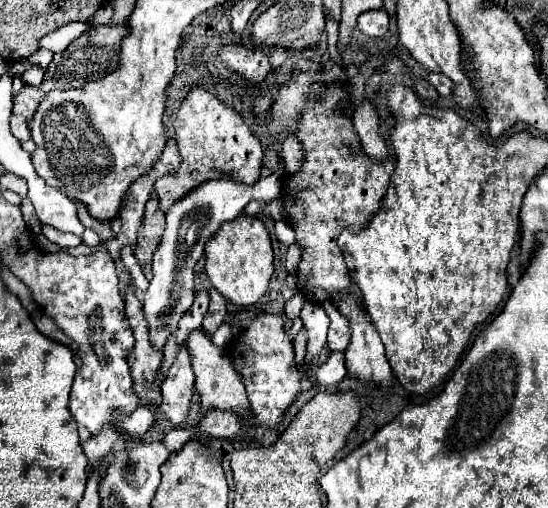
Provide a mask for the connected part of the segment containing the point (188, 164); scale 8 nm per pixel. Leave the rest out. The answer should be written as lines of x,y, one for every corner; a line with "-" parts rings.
198,87
188,91
176,113
174,131
180,145
182,163
178,171
164,175
154,183
162,211
208,179
232,177
244,185
254,185
258,181
262,167
262,143
242,121
242,117
232,107
216,99
216,95

